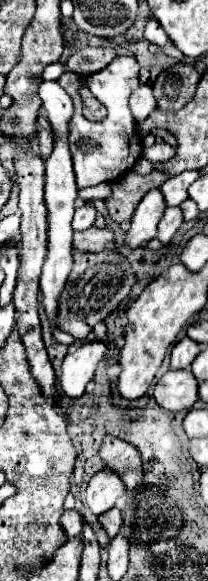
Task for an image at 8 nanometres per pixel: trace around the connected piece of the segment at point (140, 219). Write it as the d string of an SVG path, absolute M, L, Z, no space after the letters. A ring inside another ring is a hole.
M151 190L137 206L131 216L129 230L125 234L125 246L135 250L143 248L149 240L157 236L157 224L165 212L165 200L159 190Z

